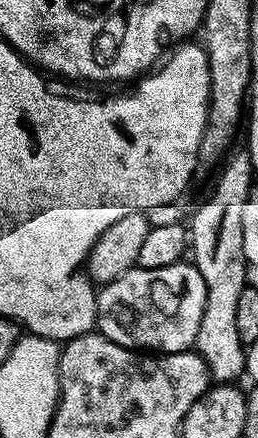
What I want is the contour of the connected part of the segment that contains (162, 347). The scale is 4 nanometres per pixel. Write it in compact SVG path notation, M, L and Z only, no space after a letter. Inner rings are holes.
M177 263L157 269L133 267L99 290L96 298L96 329L127 349L151 351L157 355L187 353L196 344L198 327L202 327L202 311L206 311L206 283L202 283L202 275L198 275L195 265Z

